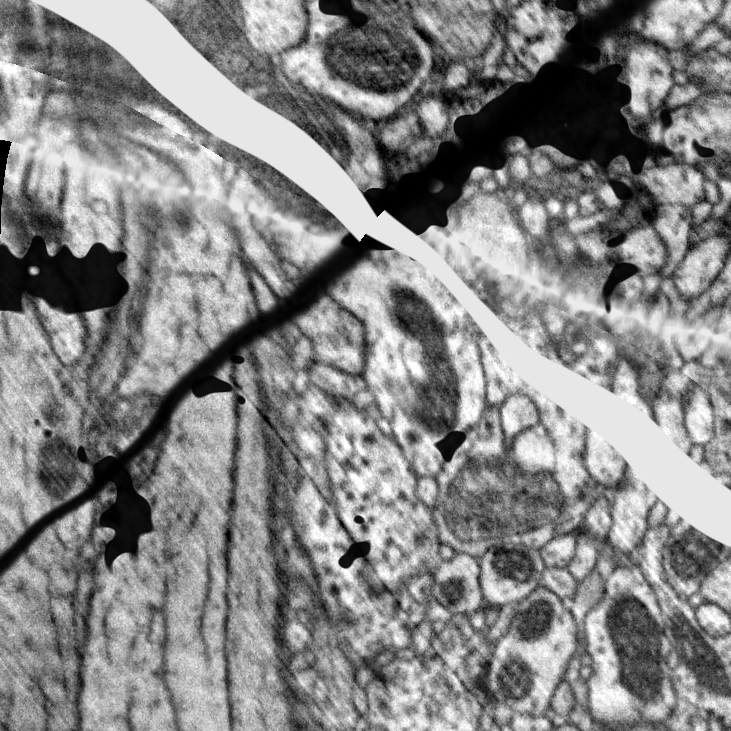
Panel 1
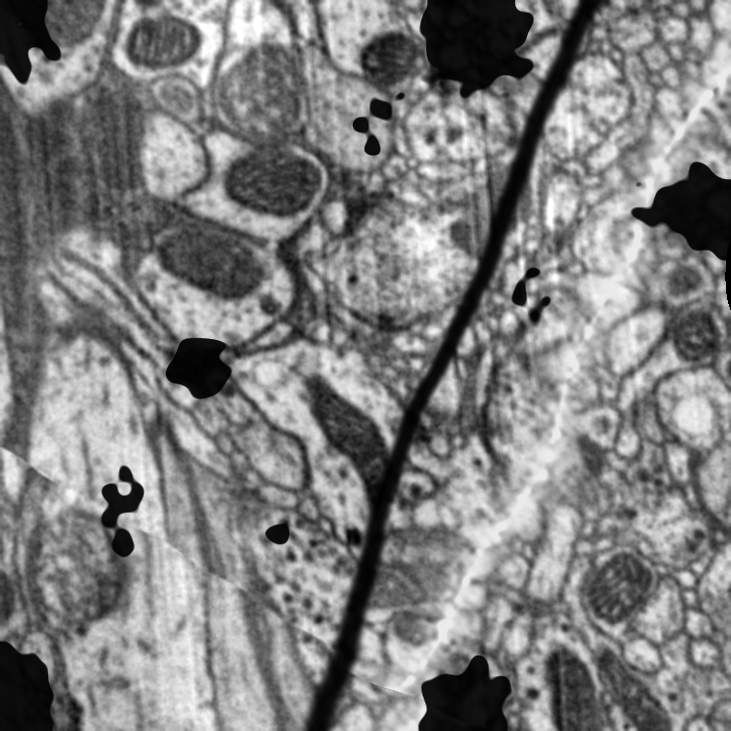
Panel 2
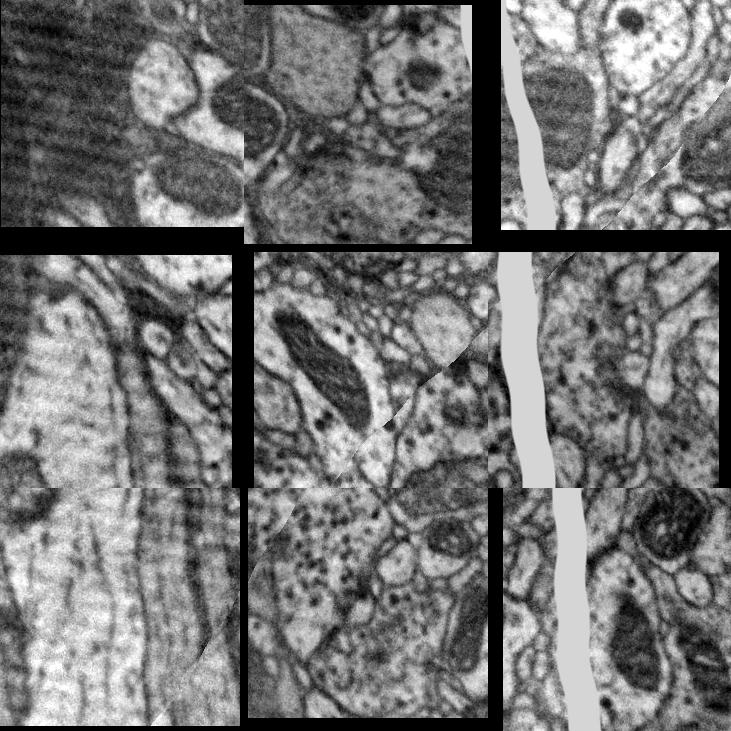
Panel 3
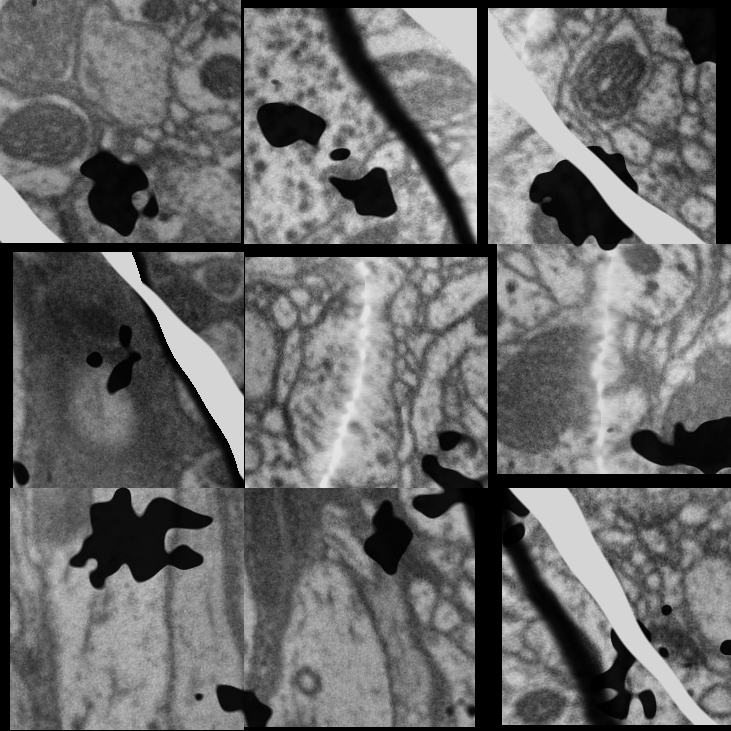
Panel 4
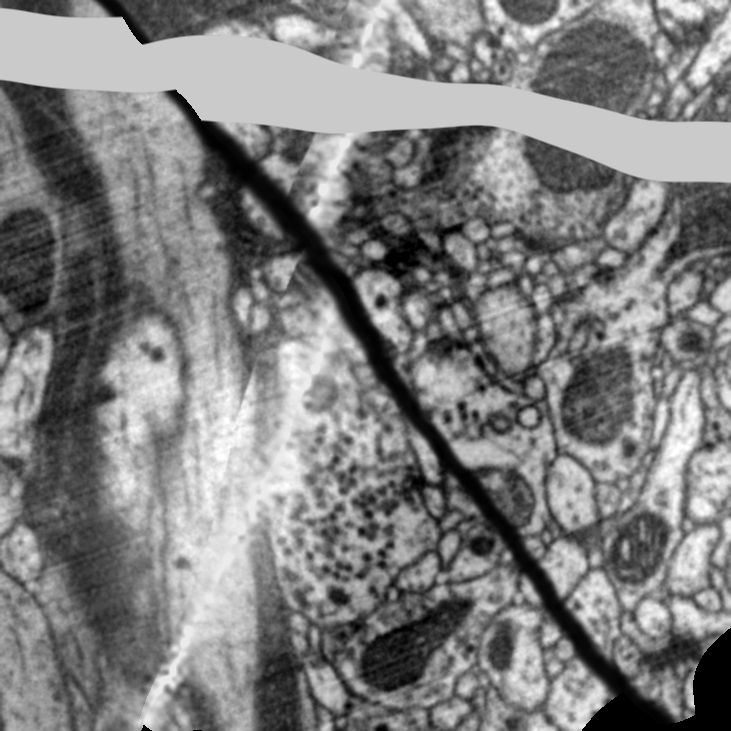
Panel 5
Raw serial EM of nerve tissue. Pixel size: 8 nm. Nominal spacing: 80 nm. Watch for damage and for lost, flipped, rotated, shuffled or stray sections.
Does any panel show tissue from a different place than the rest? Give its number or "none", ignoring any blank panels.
none

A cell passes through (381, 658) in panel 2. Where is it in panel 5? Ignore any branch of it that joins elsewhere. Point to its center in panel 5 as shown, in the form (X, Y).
(417, 578)

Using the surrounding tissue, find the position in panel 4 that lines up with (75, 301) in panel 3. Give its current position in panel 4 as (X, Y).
(335, 555)

